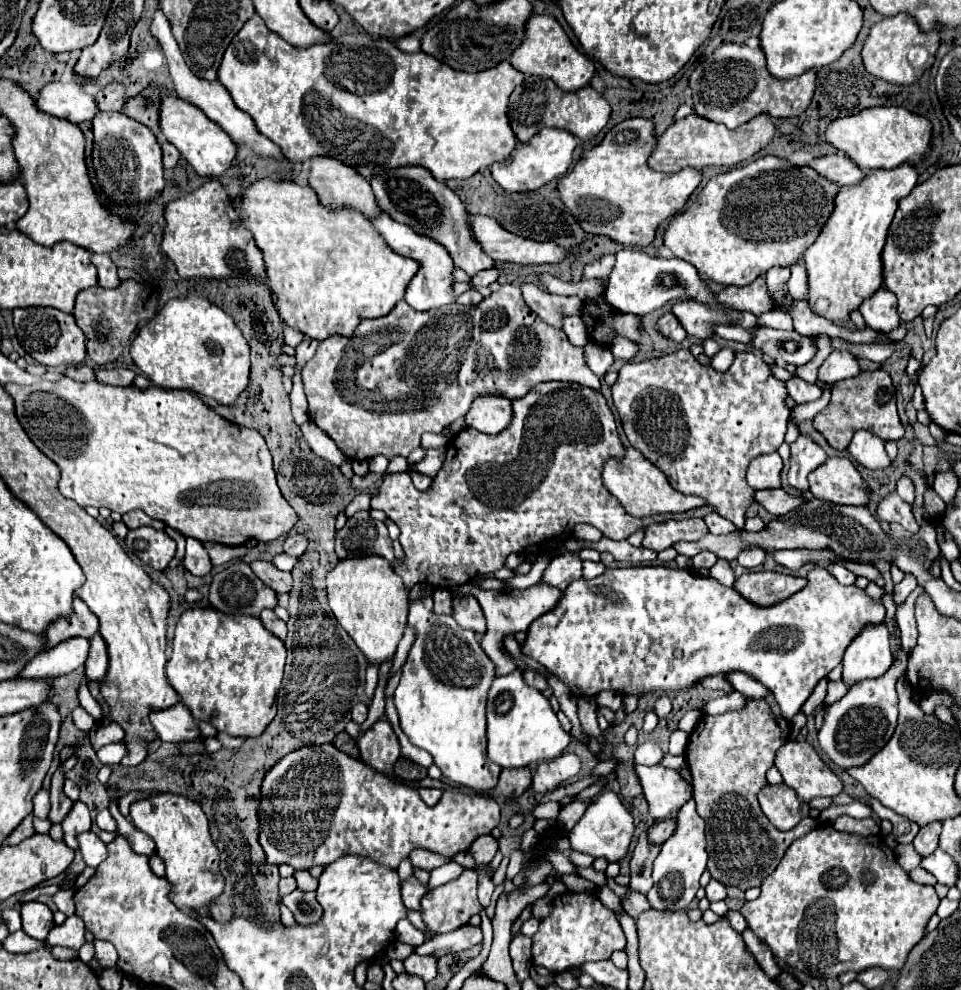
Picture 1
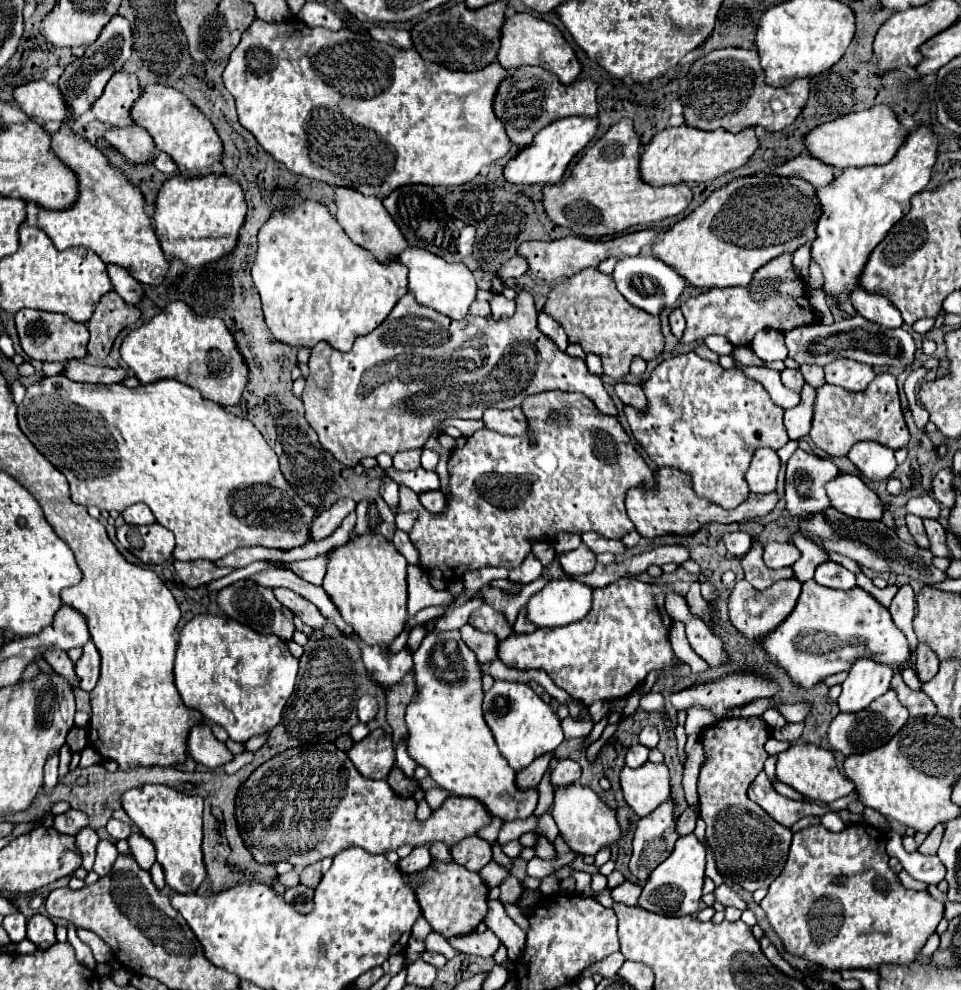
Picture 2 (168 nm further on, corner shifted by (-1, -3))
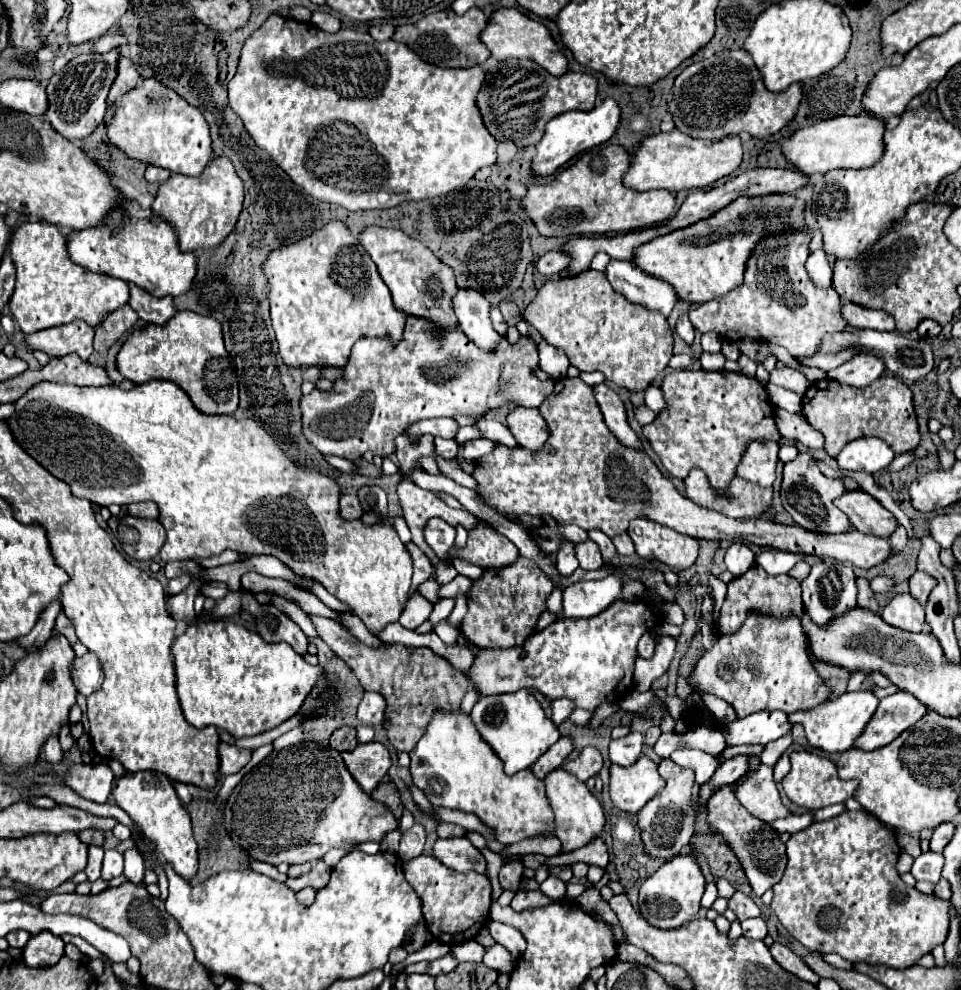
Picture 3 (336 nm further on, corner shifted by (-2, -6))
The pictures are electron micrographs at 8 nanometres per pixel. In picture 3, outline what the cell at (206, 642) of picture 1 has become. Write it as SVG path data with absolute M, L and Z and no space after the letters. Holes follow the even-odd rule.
M230 620L196 622L188 626L188 630L172 644L172 662L176 672L176 694L184 718L194 728L216 726L230 732L234 738L256 736L276 728L294 716L312 690L326 678L326 672L320 664L308 664L286 642L264 642L256 632L250 632L242 624L234 624Z

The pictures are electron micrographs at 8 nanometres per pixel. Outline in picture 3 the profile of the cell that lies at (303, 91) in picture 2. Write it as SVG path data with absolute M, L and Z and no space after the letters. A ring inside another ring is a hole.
M274 14L244 42L238 72L228 82L228 96L230 96L232 110L242 118L254 142L276 160L276 164L292 178L292 182L296 182L316 200L332 202L350 212L358 212L358 210L374 210L374 208L384 210L384 208L394 208L402 202L412 202L412 200L418 202L418 200L448 194L464 186L478 168L492 166L496 162L496 140L482 124L480 110L476 108L476 94L482 88L482 82L484 82L484 70L480 66L474 66L474 68L432 66L420 60L408 46L394 40L382 42L382 56L380 56L380 44L368 32L340 30L336 34L330 34L316 28L314 24L308 26L308 22L298 22L294 18L284 18Z

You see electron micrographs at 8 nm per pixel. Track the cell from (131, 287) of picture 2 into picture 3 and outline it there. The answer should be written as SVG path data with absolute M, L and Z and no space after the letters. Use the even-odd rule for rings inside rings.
M130 284L130 306L136 310L140 320L150 324L166 324L176 314L172 296L154 298L136 284Z

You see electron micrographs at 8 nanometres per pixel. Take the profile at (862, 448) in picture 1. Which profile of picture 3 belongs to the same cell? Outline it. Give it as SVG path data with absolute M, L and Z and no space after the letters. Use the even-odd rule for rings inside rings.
M856 438L844 446L844 450L836 456L840 468L848 470L864 470L868 474L876 474L884 466L888 466L894 458L892 448L880 438Z

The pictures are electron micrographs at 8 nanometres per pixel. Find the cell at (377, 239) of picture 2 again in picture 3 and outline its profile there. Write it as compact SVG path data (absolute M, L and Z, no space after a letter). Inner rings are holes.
M370 226L360 234L360 244L366 248L386 286L392 292L396 310L402 310L406 316L418 316L428 322L434 322L442 330L458 328L456 314L452 310L452 298L456 296L456 278L454 270L440 262L430 248L420 240L410 238L402 230L388 230L380 226Z

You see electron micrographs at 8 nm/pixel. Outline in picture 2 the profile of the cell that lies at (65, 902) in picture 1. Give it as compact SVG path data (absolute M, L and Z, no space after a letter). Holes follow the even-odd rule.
M69 923L67 925L67 931L69 931L69 943L73 945L73 949L75 949L75 955L77 955L77 961L79 963L83 963L85 967L91 967L91 969L95 969L95 959L93 959L93 955L91 955L91 949L85 945L85 943L81 943L79 941L79 937L77 937L77 927L73 925L73 923Z

